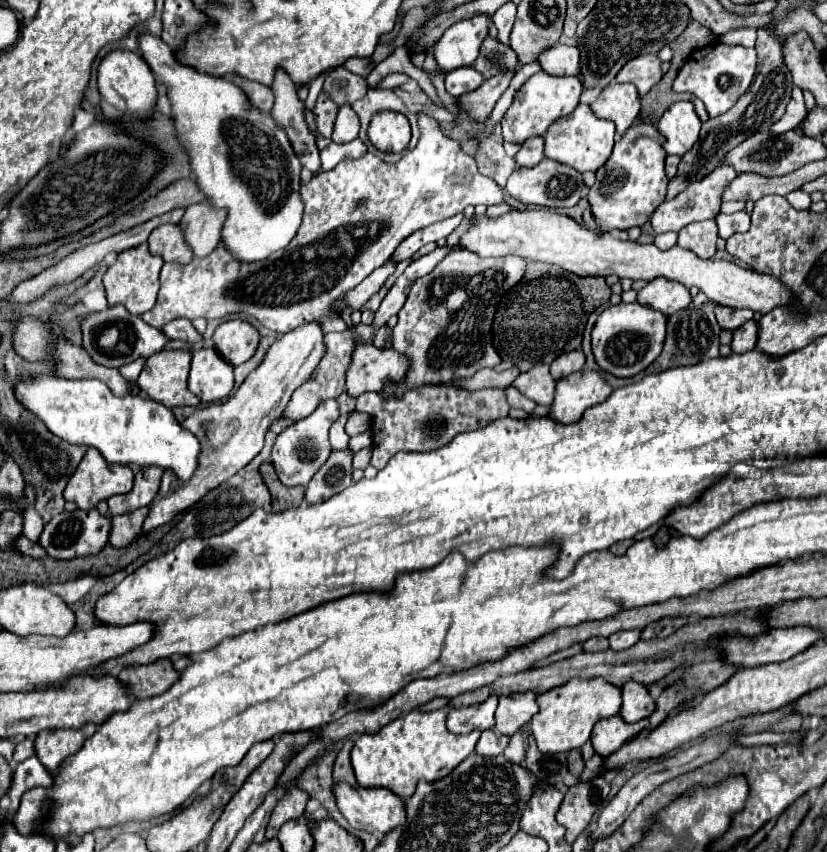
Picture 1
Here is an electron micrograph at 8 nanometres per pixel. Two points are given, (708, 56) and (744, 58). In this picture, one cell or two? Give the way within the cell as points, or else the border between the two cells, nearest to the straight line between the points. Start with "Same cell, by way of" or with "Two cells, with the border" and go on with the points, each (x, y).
Same cell, by way of (726, 64)

